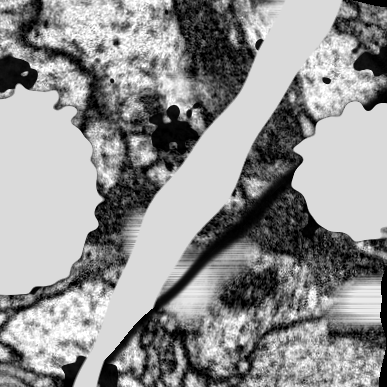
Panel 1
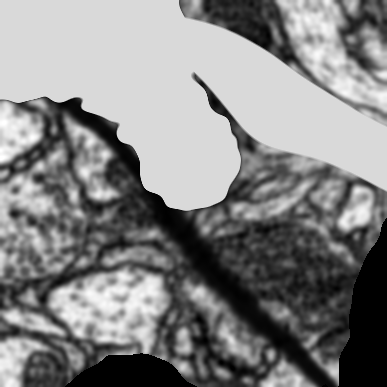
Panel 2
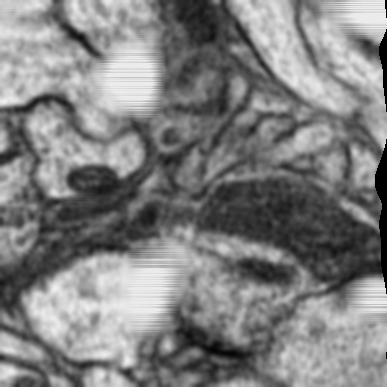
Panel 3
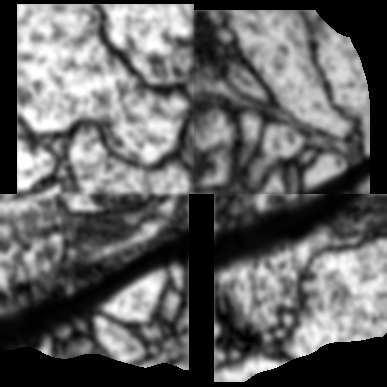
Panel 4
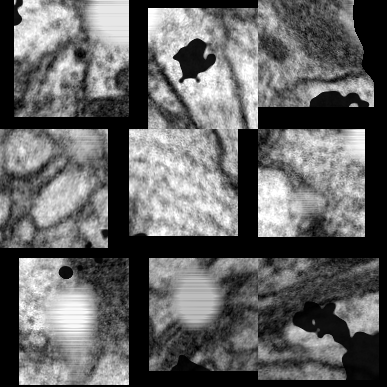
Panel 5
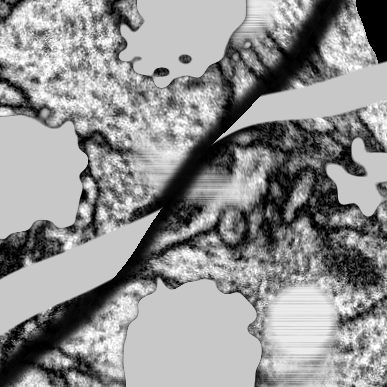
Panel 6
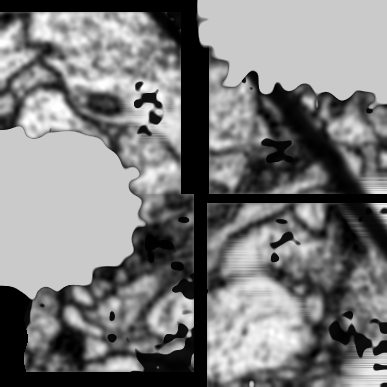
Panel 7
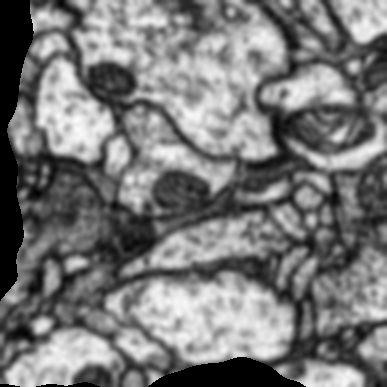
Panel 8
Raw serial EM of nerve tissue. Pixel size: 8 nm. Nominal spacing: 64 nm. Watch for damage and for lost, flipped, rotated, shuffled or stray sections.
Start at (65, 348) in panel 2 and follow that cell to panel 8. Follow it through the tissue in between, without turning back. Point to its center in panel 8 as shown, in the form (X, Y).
(133, 382)

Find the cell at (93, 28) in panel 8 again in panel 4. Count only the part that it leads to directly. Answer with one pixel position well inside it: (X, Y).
(38, 41)

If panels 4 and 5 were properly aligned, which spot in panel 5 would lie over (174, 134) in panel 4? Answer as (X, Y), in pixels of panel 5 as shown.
(187, 262)

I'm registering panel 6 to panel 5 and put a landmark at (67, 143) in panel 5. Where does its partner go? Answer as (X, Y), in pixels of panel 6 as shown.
(337, 124)

